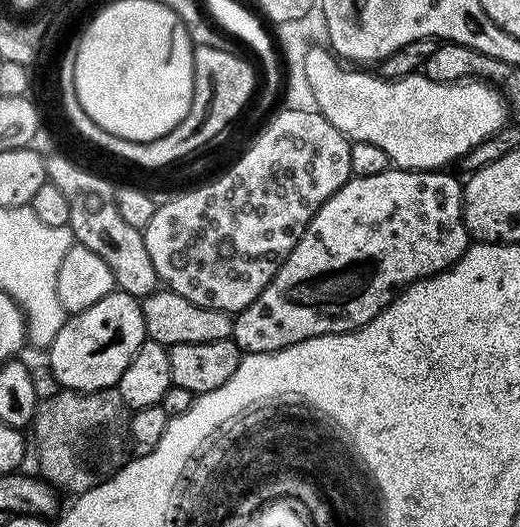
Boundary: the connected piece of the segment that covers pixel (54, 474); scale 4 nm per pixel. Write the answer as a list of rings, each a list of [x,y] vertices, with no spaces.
[[[114,387],[90,393],[76,393],[73,389],[61,389],[51,399],[38,401],[31,426],[31,445],[37,448],[37,465],[40,476],[62,494],[85,493],[91,487],[114,477],[130,456],[129,418],[131,410],[123,403],[123,395]]]

